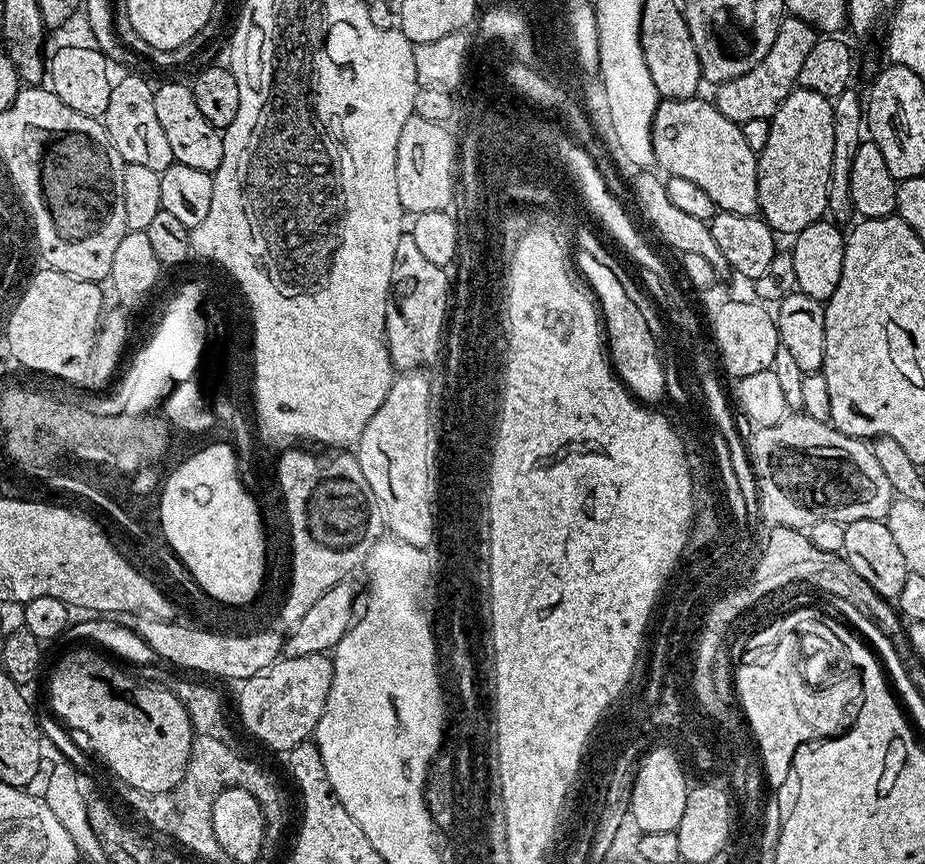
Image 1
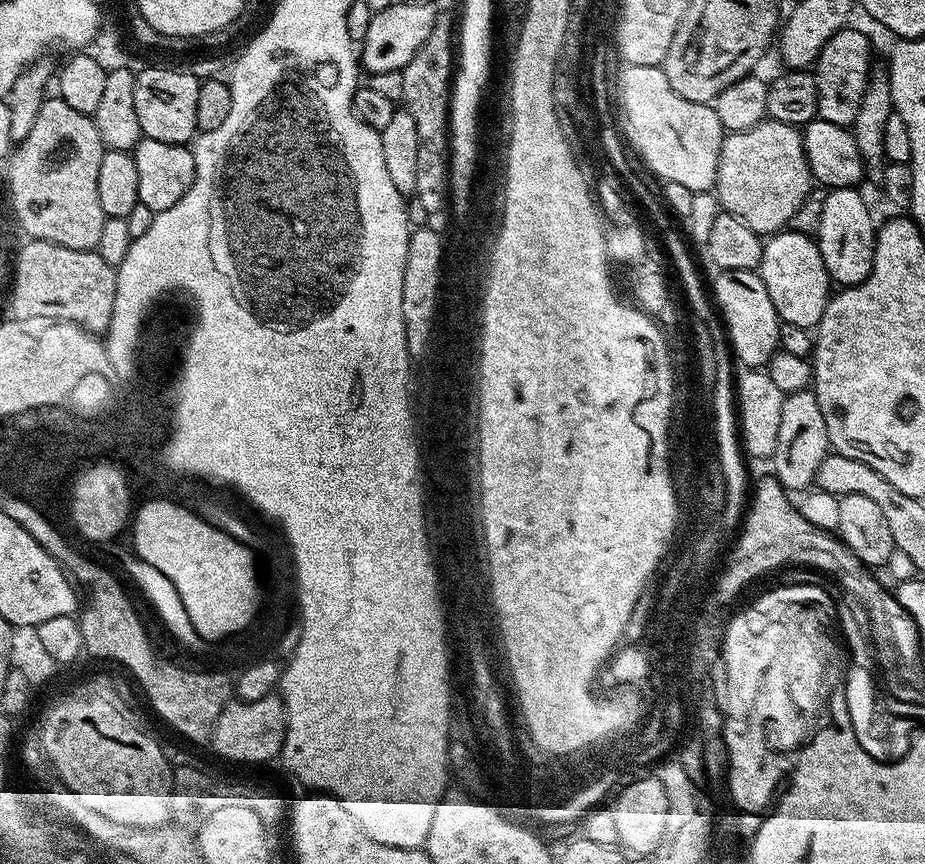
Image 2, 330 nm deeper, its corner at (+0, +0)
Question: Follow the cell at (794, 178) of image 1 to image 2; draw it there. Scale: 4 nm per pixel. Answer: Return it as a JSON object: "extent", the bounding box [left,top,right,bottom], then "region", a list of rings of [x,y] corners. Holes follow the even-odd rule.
{"extent":[715,118,813,238],"region":[[[765,118],[750,130],[725,135],[718,158],[715,196],[723,211],[742,218],[761,238],[787,229],[813,189],[804,138],[797,125]]]}

